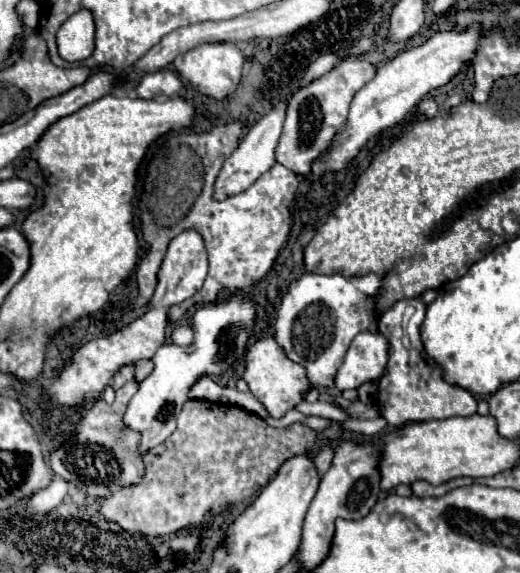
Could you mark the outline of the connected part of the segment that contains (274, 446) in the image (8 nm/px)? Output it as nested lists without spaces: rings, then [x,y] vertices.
[[[188,400],[178,416],[174,434],[144,456],[146,474],[142,482],[104,498],[102,514],[128,532],[150,536],[178,532],[190,524],[204,522],[204,516],[212,510],[222,512],[230,504],[256,496],[282,462],[296,454],[306,454],[320,440],[336,440],[340,434],[342,428],[338,424],[324,432],[298,422],[286,428],[272,428],[260,416],[238,406]]]

